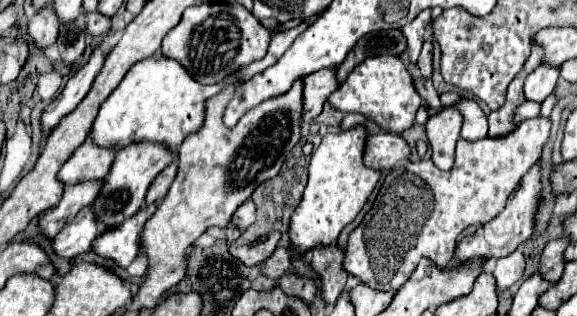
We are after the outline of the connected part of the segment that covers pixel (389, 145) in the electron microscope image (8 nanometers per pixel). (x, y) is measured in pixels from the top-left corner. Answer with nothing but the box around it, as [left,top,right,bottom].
[363,132,409,172]

